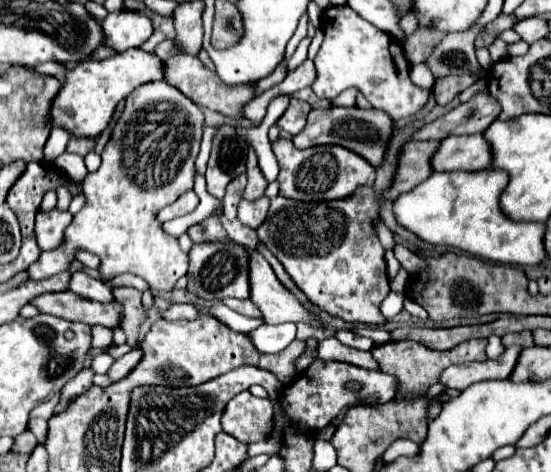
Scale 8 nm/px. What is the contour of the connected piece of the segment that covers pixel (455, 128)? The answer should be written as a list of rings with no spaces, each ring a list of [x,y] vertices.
[[[478,93],[468,103],[460,103],[446,115],[438,117],[432,123],[422,125],[416,129],[410,137],[410,141],[442,141],[450,135],[472,135],[472,133],[484,133],[486,127],[498,117],[500,105],[496,99],[490,97],[490,93]]]

